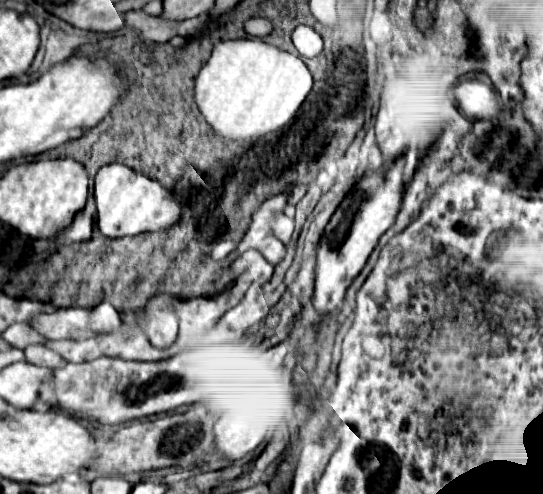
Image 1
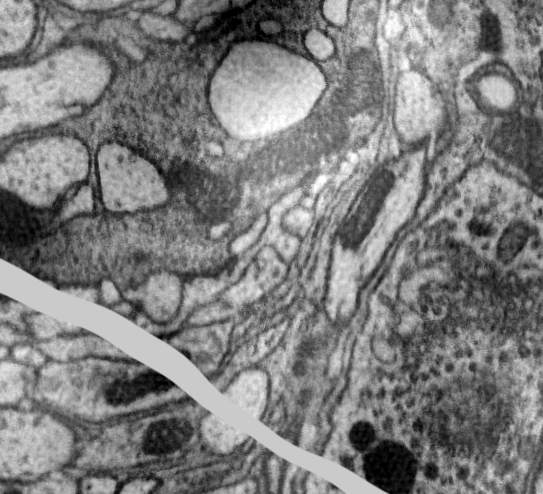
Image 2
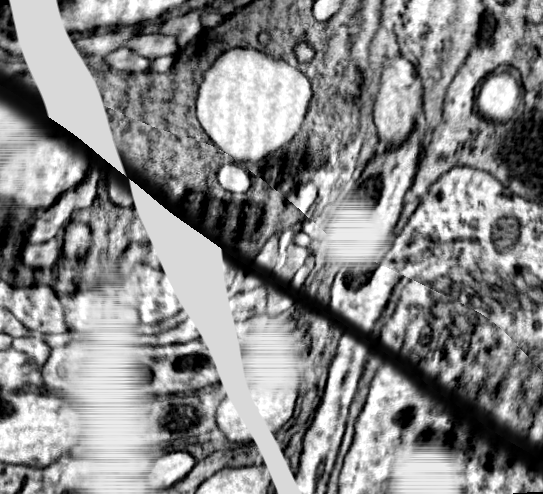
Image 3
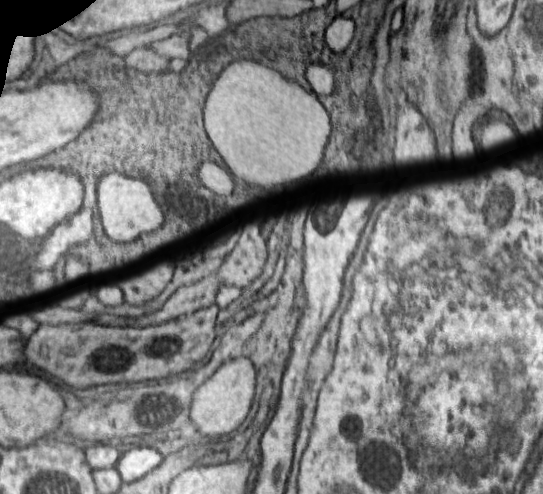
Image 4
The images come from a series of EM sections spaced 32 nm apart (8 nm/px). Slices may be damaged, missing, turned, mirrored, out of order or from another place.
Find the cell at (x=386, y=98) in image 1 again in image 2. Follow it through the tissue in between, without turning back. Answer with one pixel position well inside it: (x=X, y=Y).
(x=419, y=110)

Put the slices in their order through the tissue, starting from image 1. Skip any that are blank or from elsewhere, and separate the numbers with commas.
1, 2, 4, 3

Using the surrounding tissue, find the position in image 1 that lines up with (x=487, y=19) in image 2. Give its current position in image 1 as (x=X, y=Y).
(x=467, y=28)

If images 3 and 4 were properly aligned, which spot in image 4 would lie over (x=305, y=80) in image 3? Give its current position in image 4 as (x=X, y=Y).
(x=322, y=112)

